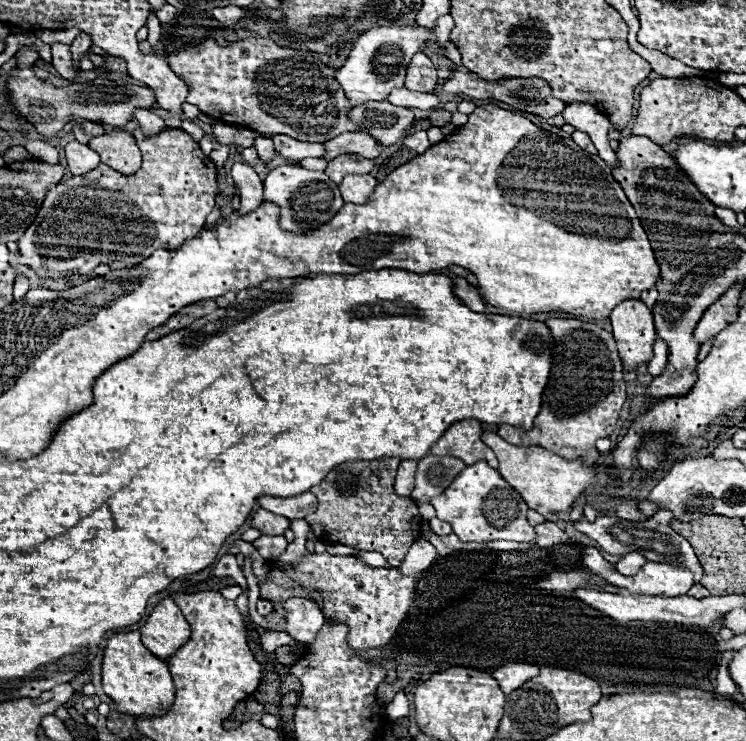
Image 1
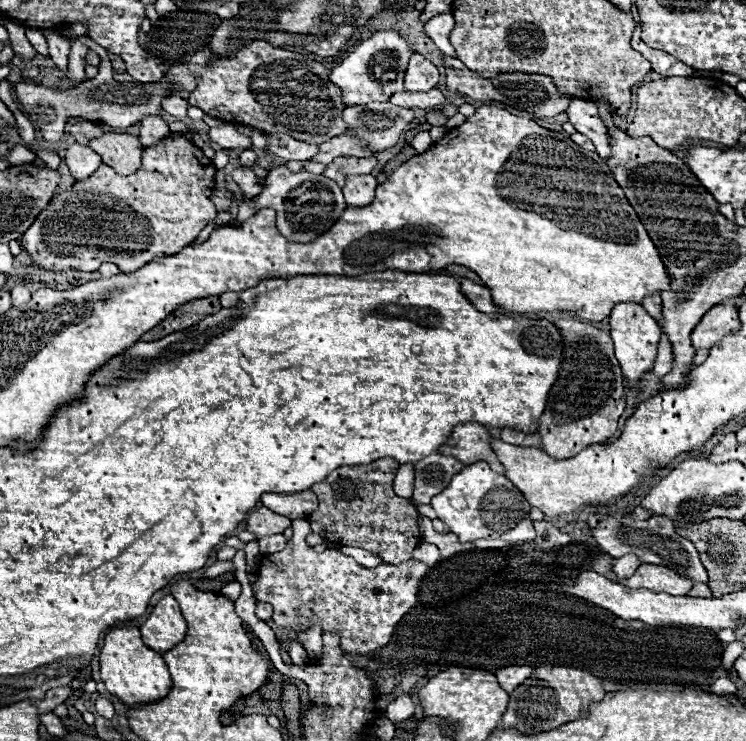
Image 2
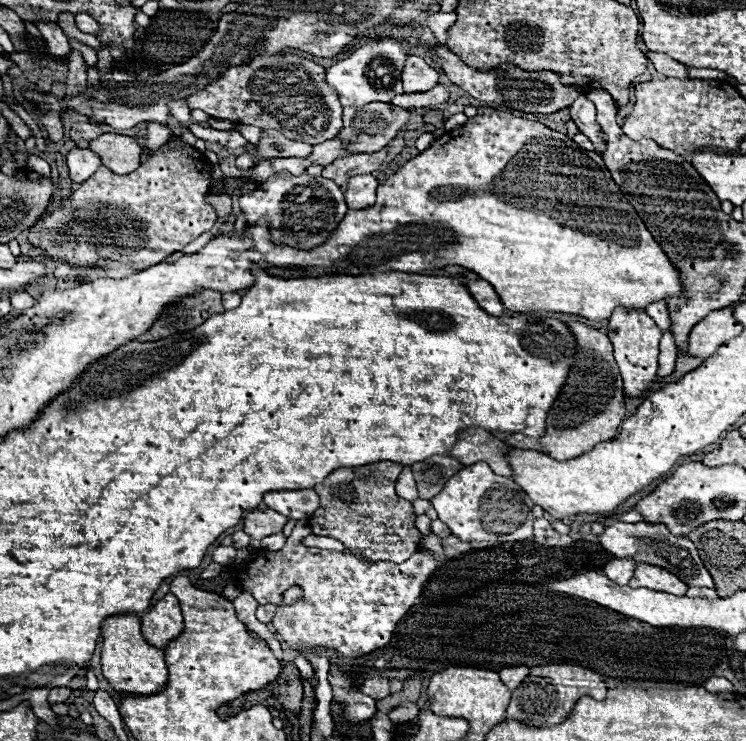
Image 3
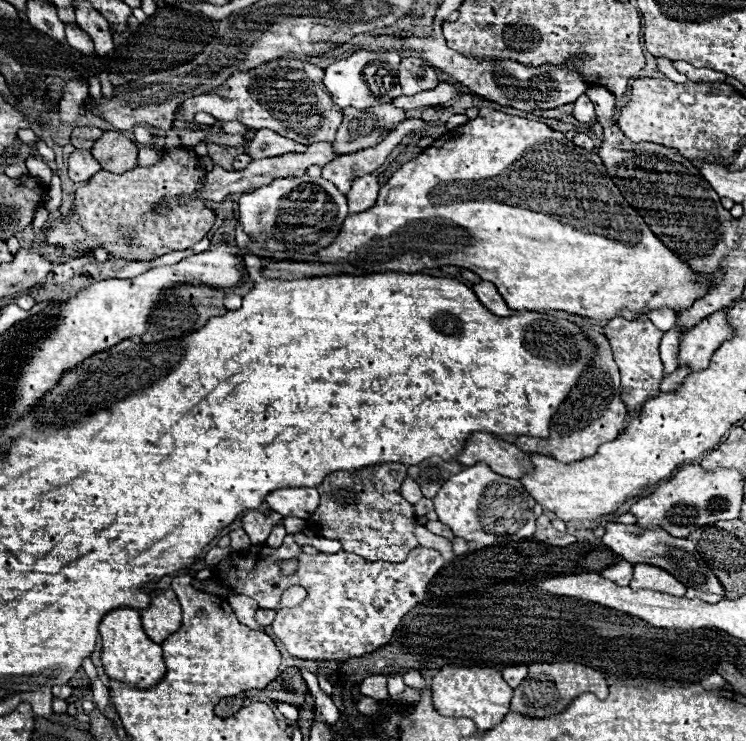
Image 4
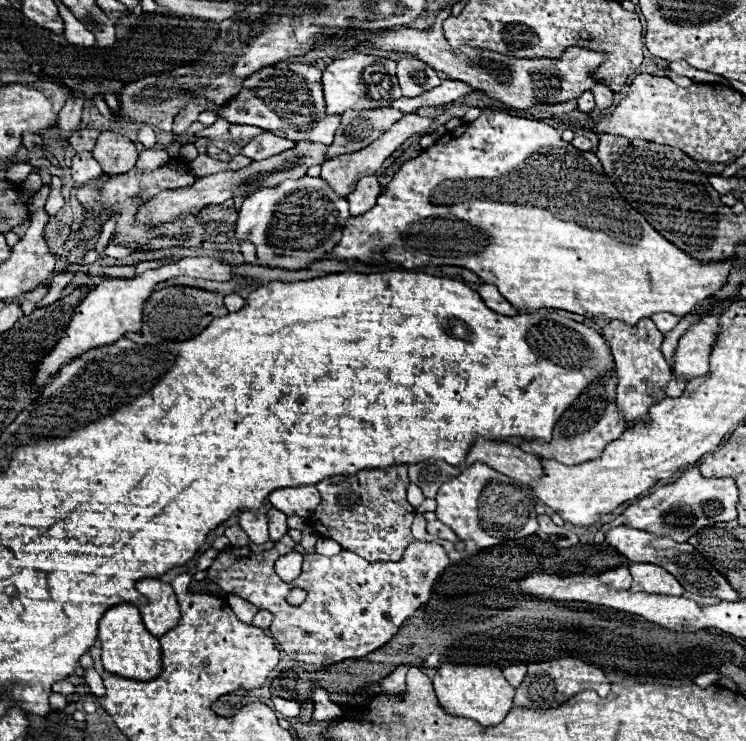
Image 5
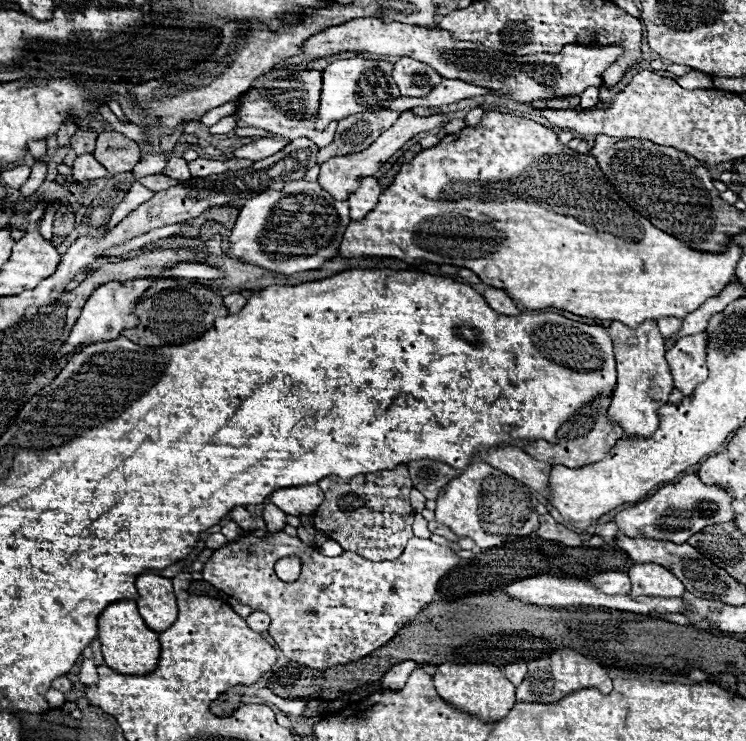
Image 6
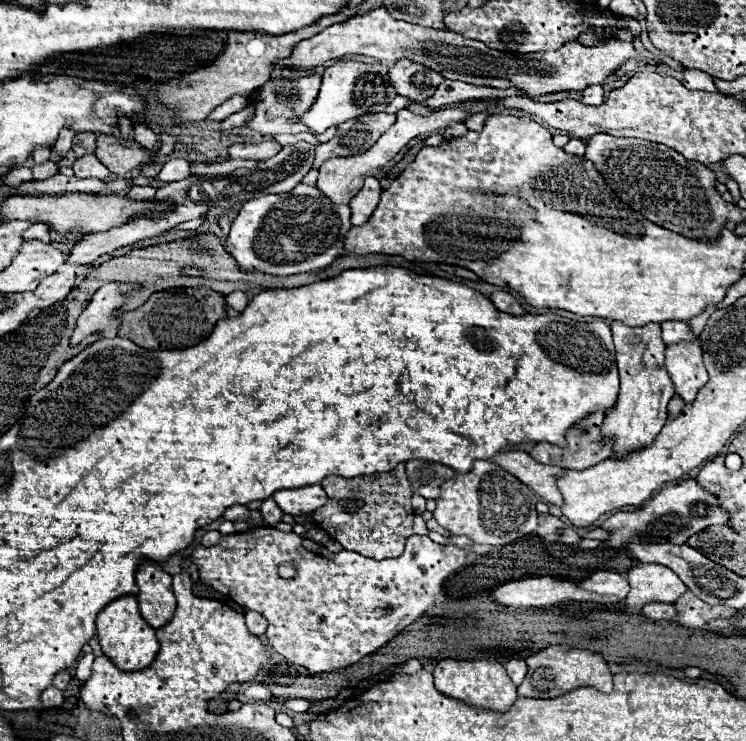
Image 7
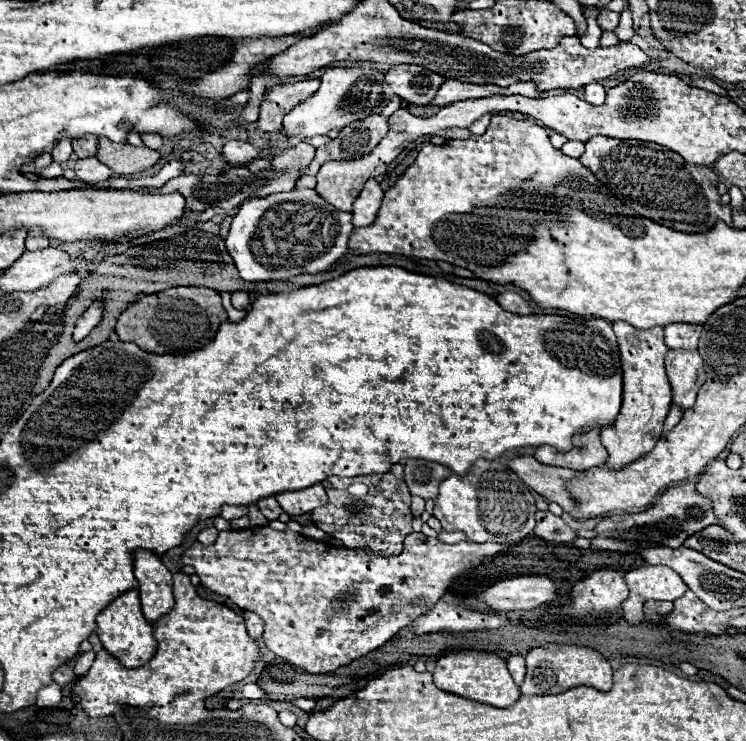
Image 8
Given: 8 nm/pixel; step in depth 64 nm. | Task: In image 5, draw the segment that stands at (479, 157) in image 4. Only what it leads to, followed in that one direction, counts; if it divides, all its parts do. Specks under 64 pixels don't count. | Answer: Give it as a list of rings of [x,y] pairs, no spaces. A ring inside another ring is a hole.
[[[484,108],[482,114],[474,122],[466,122],[454,130],[448,130],[434,146],[424,150],[418,158],[404,162],[400,170],[394,174],[392,182],[386,184],[386,188],[378,196],[376,206],[362,216],[352,216],[346,220],[340,242],[334,246],[330,254],[326,254],[326,258],[330,260],[356,258],[364,264],[400,264],[406,270],[416,270],[422,266],[462,266],[478,274],[482,282],[494,284],[514,308],[524,308],[524,310],[556,308],[556,310],[580,314],[586,318],[622,320],[628,324],[636,324],[640,318],[650,318],[652,314],[658,314],[658,312],[686,316],[696,308],[698,302],[704,302],[716,290],[720,290],[720,286],[724,286],[730,274],[730,262],[712,262],[712,264],[694,262],[694,258],[690,258],[688,254],[682,254],[682,250],[666,242],[666,238],[662,238],[634,208],[614,198],[614,186],[610,178],[606,176],[600,160],[594,156],[594,152],[576,150],[570,142],[562,140],[556,128],[544,122],[510,116],[506,112],[488,110],[488,108]]]

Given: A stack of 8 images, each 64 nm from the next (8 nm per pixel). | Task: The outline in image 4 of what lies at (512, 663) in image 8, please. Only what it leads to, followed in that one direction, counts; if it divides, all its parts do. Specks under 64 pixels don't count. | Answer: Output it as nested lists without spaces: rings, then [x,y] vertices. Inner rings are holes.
[[[510,666],[510,668],[504,668],[502,670],[502,678],[512,686],[516,688],[528,674],[528,666]]]

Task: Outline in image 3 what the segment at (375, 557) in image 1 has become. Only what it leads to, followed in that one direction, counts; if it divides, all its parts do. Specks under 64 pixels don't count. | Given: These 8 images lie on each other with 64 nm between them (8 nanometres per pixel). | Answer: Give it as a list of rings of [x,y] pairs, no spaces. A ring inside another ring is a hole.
[[[310,534],[302,540],[302,543],[306,547],[318,547],[321,550],[332,550],[352,554],[354,556],[359,557],[360,559],[364,559],[370,562],[370,560],[364,557],[362,554],[347,549],[341,542],[334,540],[333,538]]]

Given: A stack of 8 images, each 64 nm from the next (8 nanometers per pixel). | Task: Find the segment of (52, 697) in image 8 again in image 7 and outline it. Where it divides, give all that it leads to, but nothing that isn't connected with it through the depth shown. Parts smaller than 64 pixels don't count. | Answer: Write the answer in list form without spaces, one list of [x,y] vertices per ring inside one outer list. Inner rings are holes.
[[[50,686],[50,688],[46,688],[46,690],[42,692],[40,700],[42,700],[42,704],[44,704],[46,708],[54,708],[54,706],[62,706],[64,696],[62,696],[62,690]]]

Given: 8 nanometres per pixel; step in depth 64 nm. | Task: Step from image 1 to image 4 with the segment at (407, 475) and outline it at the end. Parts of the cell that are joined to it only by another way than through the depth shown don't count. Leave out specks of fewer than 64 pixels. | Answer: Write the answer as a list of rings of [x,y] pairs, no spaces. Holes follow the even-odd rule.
[[[406,476],[404,478],[404,482],[402,482],[402,496],[410,502],[410,504],[416,504],[420,498],[422,498],[422,492],[419,485],[410,478],[410,476]]]

